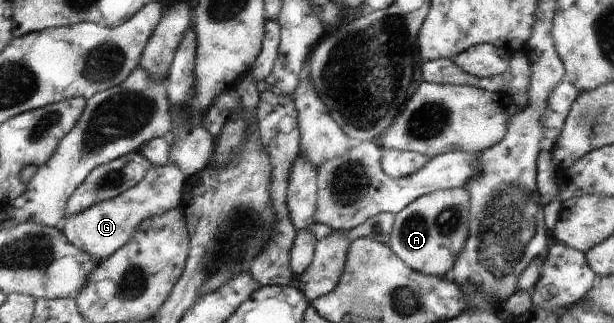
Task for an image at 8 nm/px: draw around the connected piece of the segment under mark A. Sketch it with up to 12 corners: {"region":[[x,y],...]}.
{"region":[[466,188],[395,214],[388,246],[412,271],[449,275],[466,244]]}

